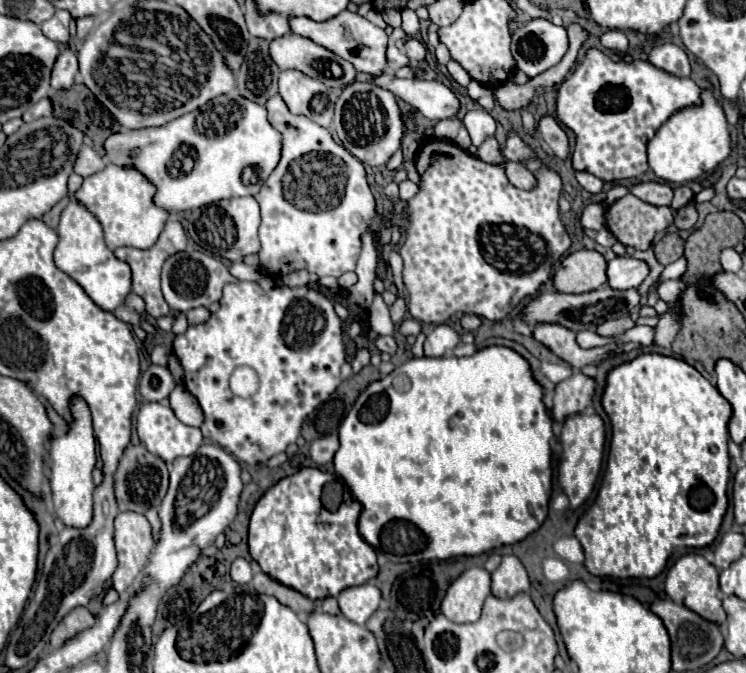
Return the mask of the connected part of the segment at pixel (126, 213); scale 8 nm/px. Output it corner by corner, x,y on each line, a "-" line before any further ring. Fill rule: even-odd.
108,164
104,170
84,178
82,188
74,194
102,224
106,246
116,250
120,246
132,246
138,250
148,250
160,238
170,212
154,204
156,186
132,166

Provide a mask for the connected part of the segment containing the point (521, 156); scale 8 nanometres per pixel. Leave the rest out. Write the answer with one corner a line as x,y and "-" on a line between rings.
508,132
508,138
506,138
506,144
500,147
502,154
506,160
514,160
514,162
520,162
524,164
526,160
530,158
536,158
536,152
532,146
528,146
520,136
518,132

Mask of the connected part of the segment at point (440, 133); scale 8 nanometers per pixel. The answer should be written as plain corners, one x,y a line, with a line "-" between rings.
457,116
454,118
441,120
434,127
435,137
438,139
454,141
461,126
462,123

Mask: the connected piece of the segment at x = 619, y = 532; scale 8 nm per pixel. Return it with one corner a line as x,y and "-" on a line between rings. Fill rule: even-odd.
640,354
630,362
624,362
616,368
612,368
606,376
606,388
602,394
604,400
604,412
610,418
612,424
612,440
610,440
610,452
606,460
606,470
602,476
602,484
598,490
597,497
588,510
587,516
581,516
574,535
584,548
586,554
586,568
594,576
614,576
614,578
654,578
658,576
668,558
670,550
674,548
704,548
712,544
716,538
722,518
728,508
728,498
726,498
726,488
728,488
728,478
730,478
730,456
728,456
728,420
730,420
730,404
722,394
690,364
686,364
682,358
674,356
664,356
664,354

